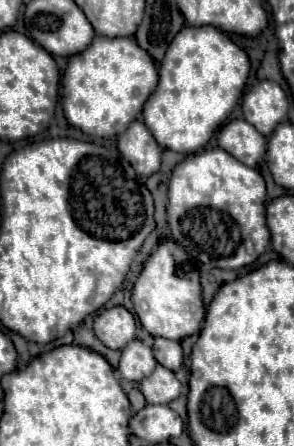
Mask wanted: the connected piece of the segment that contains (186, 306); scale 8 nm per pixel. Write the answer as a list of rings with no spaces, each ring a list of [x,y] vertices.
[[[174,240],[162,242],[144,262],[144,270],[132,290],[132,302],[140,324],[150,336],[180,342],[186,336],[196,334],[204,322],[204,302],[196,260],[190,258],[190,254],[186,254]]]

